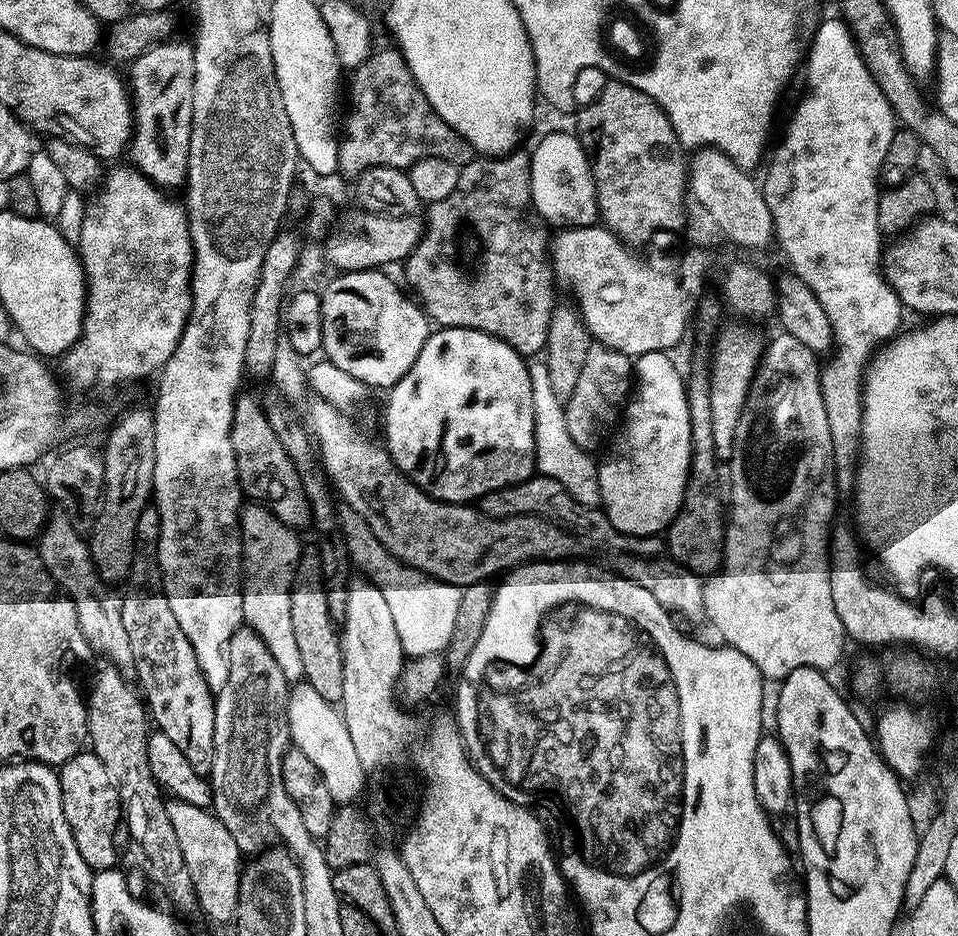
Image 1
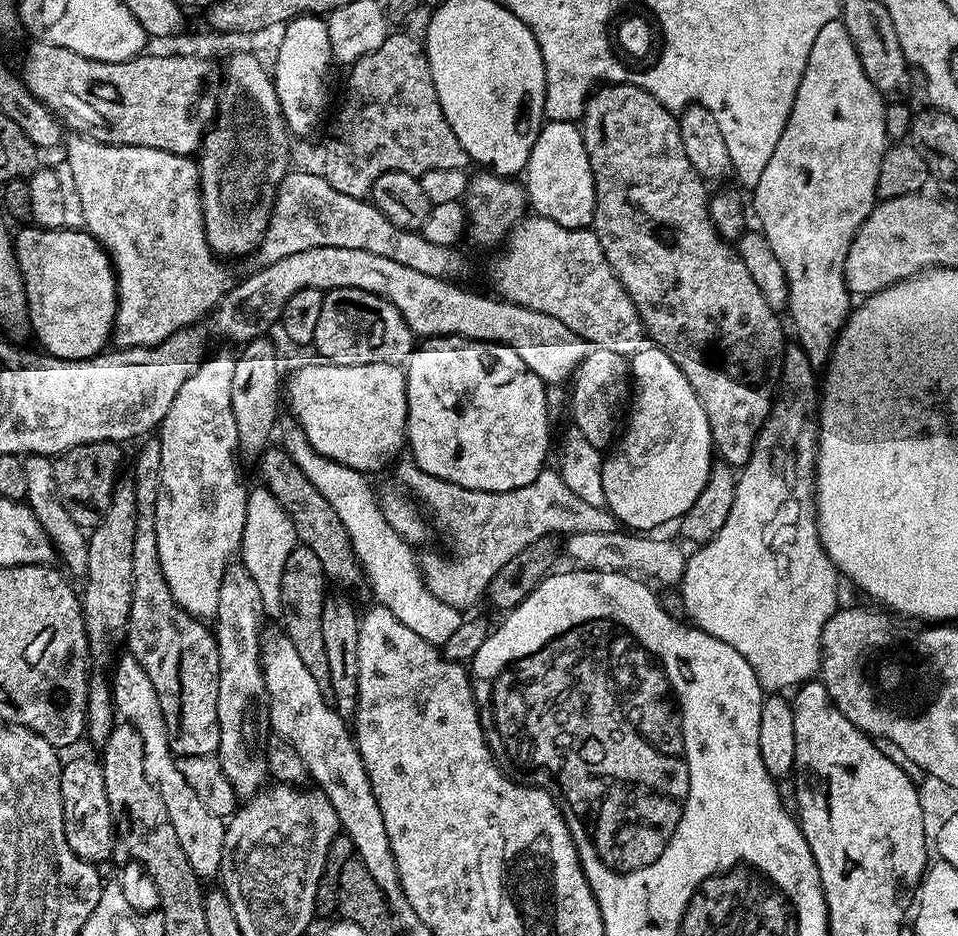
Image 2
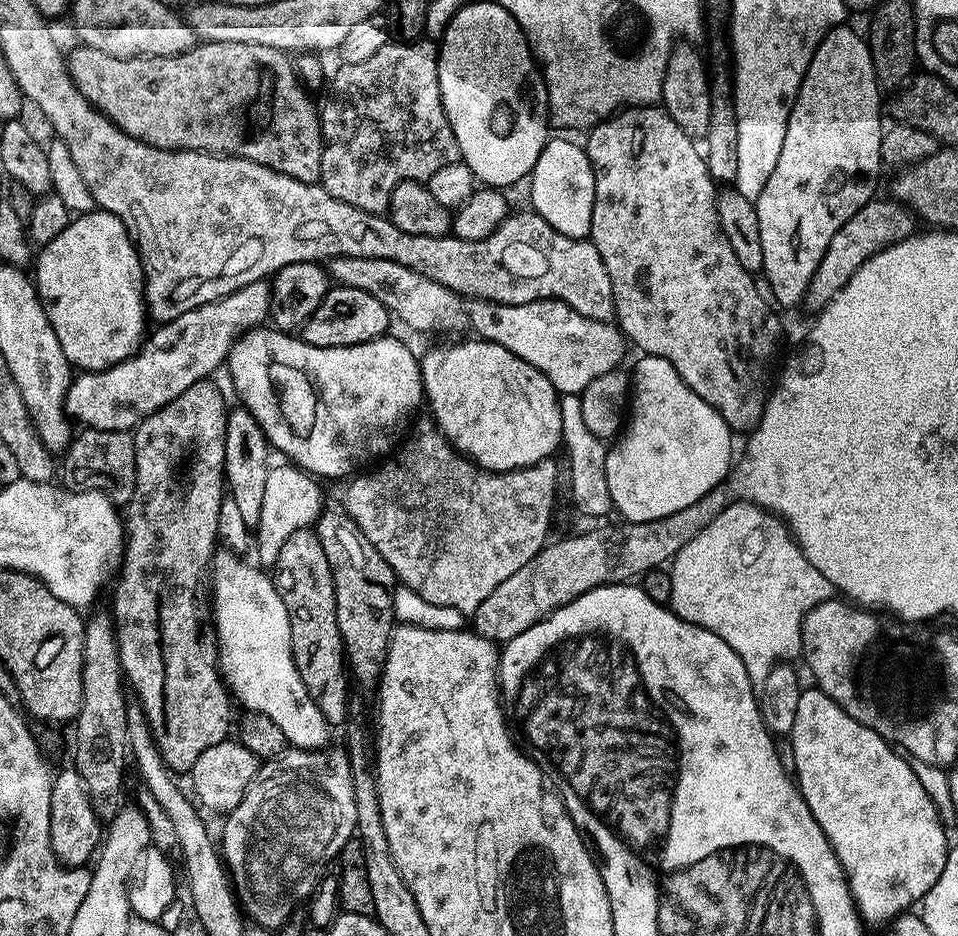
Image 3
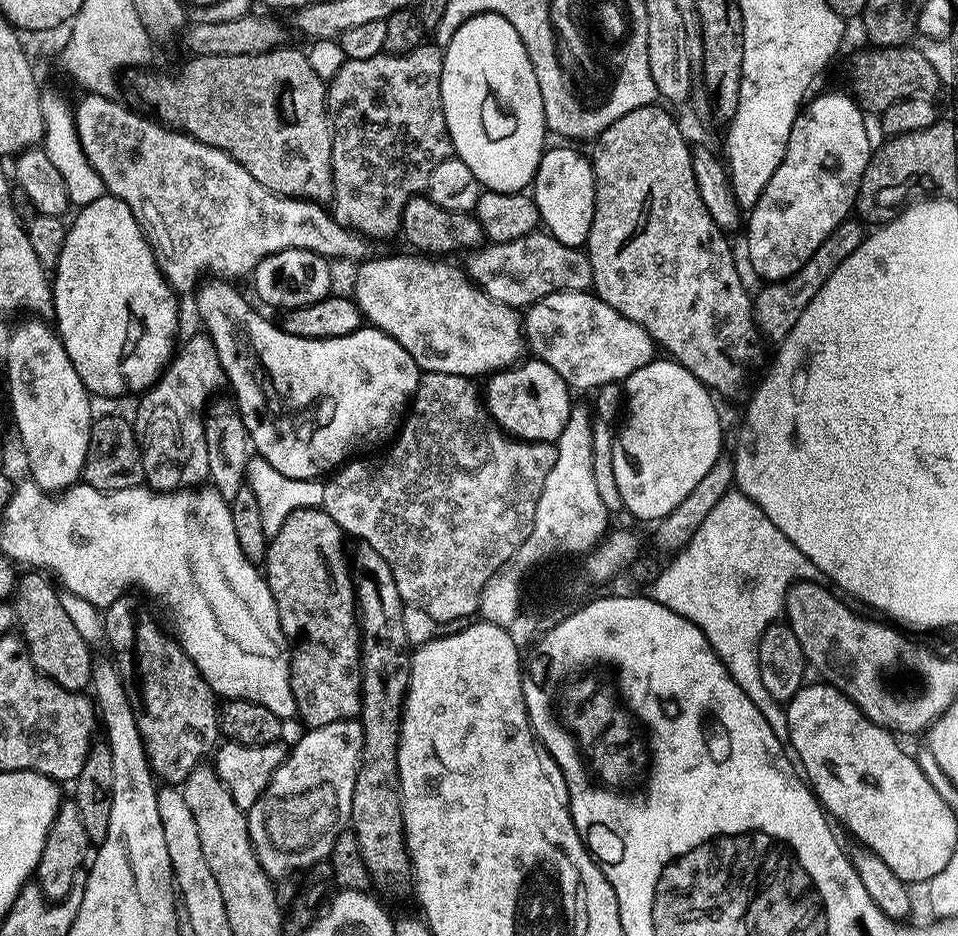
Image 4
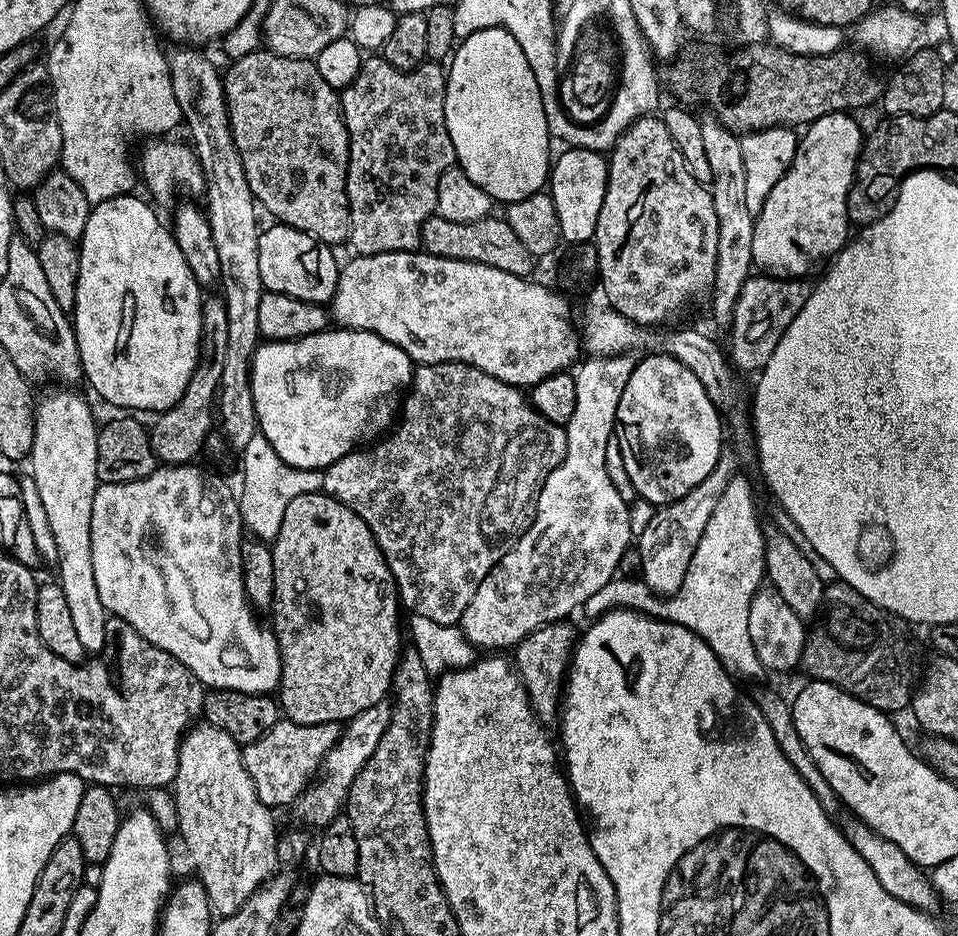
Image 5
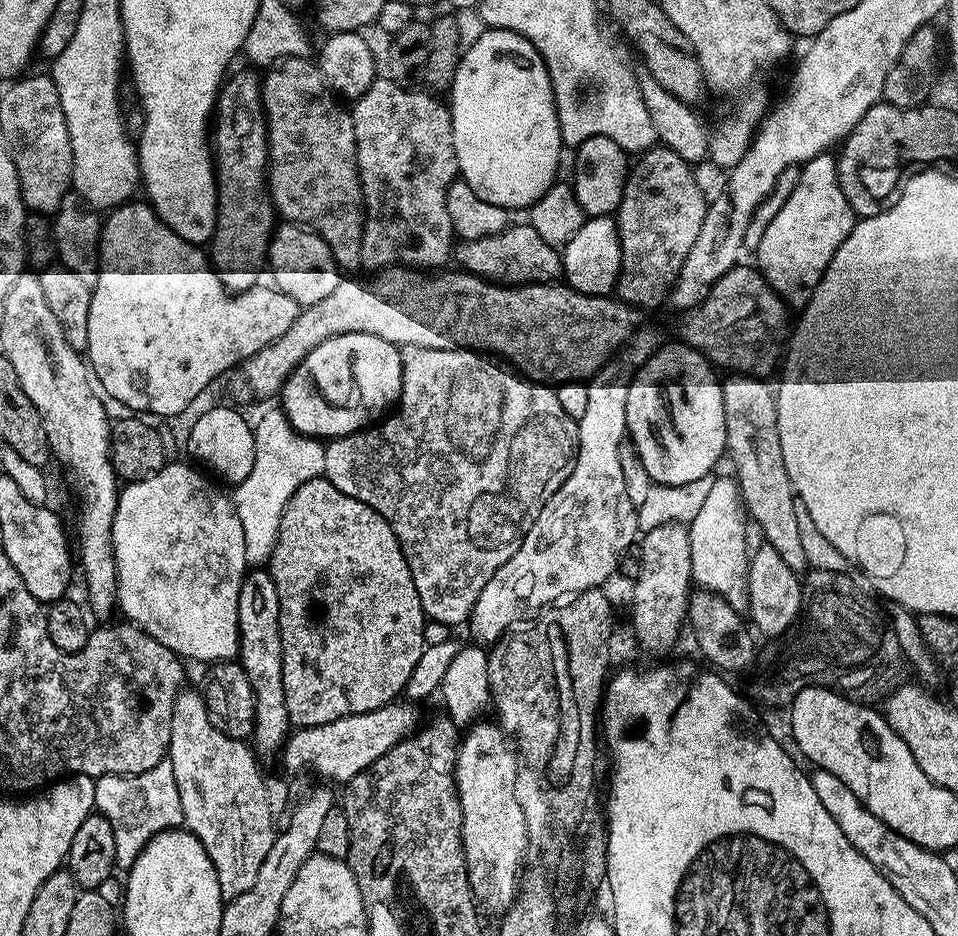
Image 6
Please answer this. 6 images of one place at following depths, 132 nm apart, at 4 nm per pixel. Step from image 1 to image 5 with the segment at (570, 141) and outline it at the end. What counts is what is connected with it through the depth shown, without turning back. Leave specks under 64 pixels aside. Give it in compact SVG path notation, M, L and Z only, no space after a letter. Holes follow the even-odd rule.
M589 148L563 149L560 157L550 164L550 195L554 210L558 210L561 237L572 246L587 245L595 237L598 214L602 214L602 198L606 198L608 162L603 152Z

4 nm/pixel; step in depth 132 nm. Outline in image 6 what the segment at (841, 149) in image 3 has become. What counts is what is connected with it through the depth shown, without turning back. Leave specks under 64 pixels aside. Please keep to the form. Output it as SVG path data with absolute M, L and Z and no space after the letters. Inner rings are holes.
M826 151L800 168L800 177L790 198L786 198L782 210L774 214L774 222L766 226L766 234L762 234L762 242L758 242L754 250L754 264L760 275L792 310L803 310L808 305L838 246L846 242L858 219L850 202L846 202L836 162L837 157Z

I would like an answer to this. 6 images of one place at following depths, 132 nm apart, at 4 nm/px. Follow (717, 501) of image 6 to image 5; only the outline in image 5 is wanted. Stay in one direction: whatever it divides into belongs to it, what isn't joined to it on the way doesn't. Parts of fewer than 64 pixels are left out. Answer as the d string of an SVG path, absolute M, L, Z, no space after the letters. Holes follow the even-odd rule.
M742 474L732 475L726 490L718 499L718 506L710 515L699 539L694 556L690 559L681 588L671 596L656 595L640 578L606 582L595 594L586 598L582 615L585 621L600 619L608 612L628 608L641 612L655 620L669 620L678 626L686 626L720 659L720 665L733 677L745 676L756 680L765 675L765 668L754 654L754 642L750 642L750 602L766 580L764 571L764 541L766 532L760 529L760 512L756 509L756 496L752 484Z

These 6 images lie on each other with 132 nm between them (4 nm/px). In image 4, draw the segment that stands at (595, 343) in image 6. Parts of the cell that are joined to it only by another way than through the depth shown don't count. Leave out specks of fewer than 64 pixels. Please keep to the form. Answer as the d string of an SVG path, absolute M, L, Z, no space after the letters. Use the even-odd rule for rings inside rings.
M380 256L377 260L372 259L363 261L364 276L356 280L355 302L363 319L371 327L380 328L396 339L421 370L477 378L483 372L496 374L511 368L521 359L520 347L523 349L526 341L517 309L487 296L478 285L472 283L463 267L442 264L438 258L419 260L416 256Z

